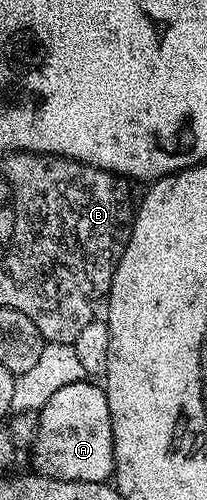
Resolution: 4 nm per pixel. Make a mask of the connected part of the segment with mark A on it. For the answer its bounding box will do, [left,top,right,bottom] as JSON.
[33,381,115,482]

